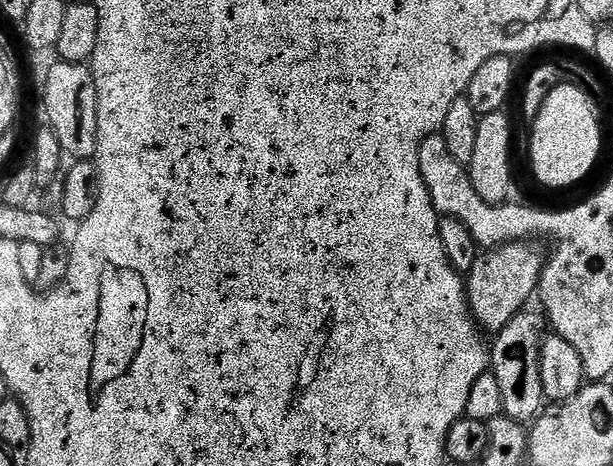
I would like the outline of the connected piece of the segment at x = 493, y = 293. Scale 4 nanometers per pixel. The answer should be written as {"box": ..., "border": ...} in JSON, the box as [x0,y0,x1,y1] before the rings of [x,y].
{"box":[465,240,547,335],"border":[[[529,240],[513,241],[507,245],[497,245],[494,249],[479,252],[476,267],[465,274],[466,297],[470,300],[470,312],[474,320],[487,334],[496,335],[508,327],[508,319],[523,312],[526,305],[538,292],[538,282],[542,280],[542,269],[546,266],[547,254],[542,253],[538,243]]]}

